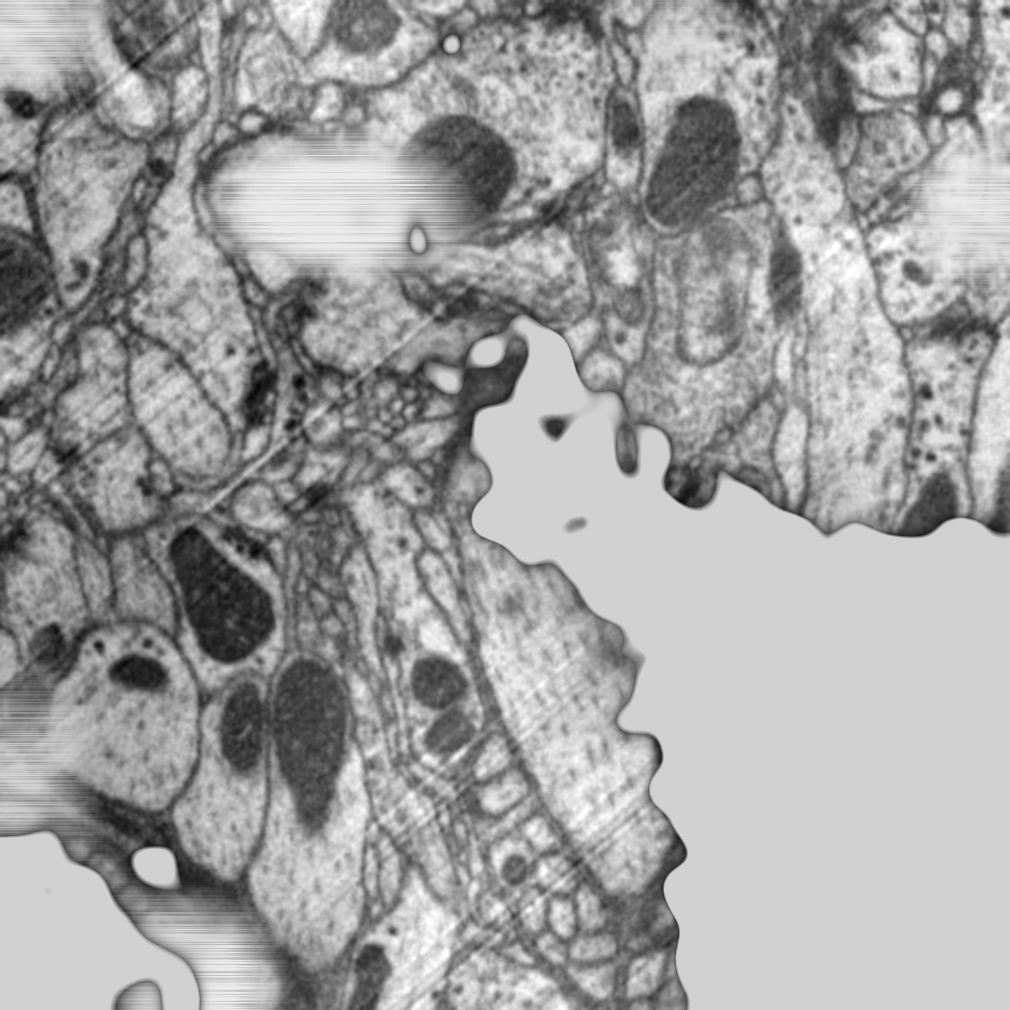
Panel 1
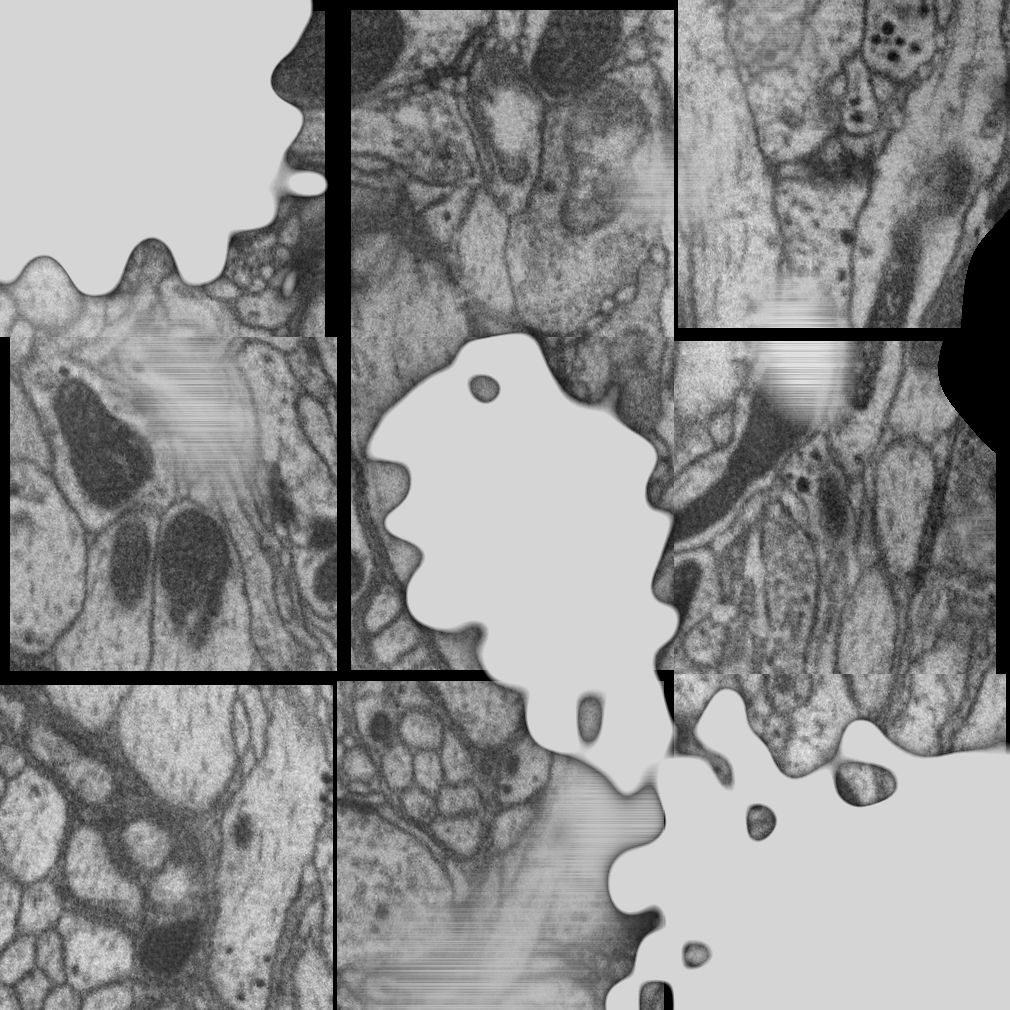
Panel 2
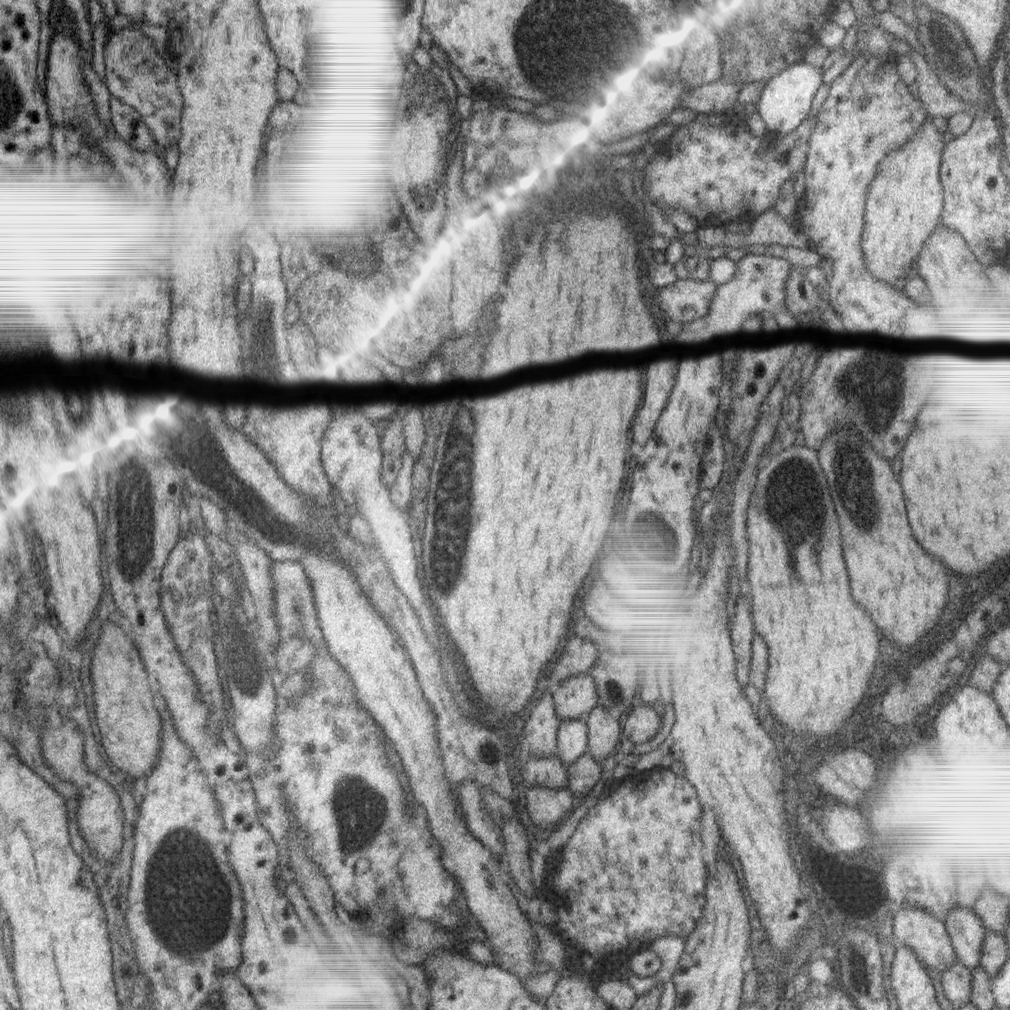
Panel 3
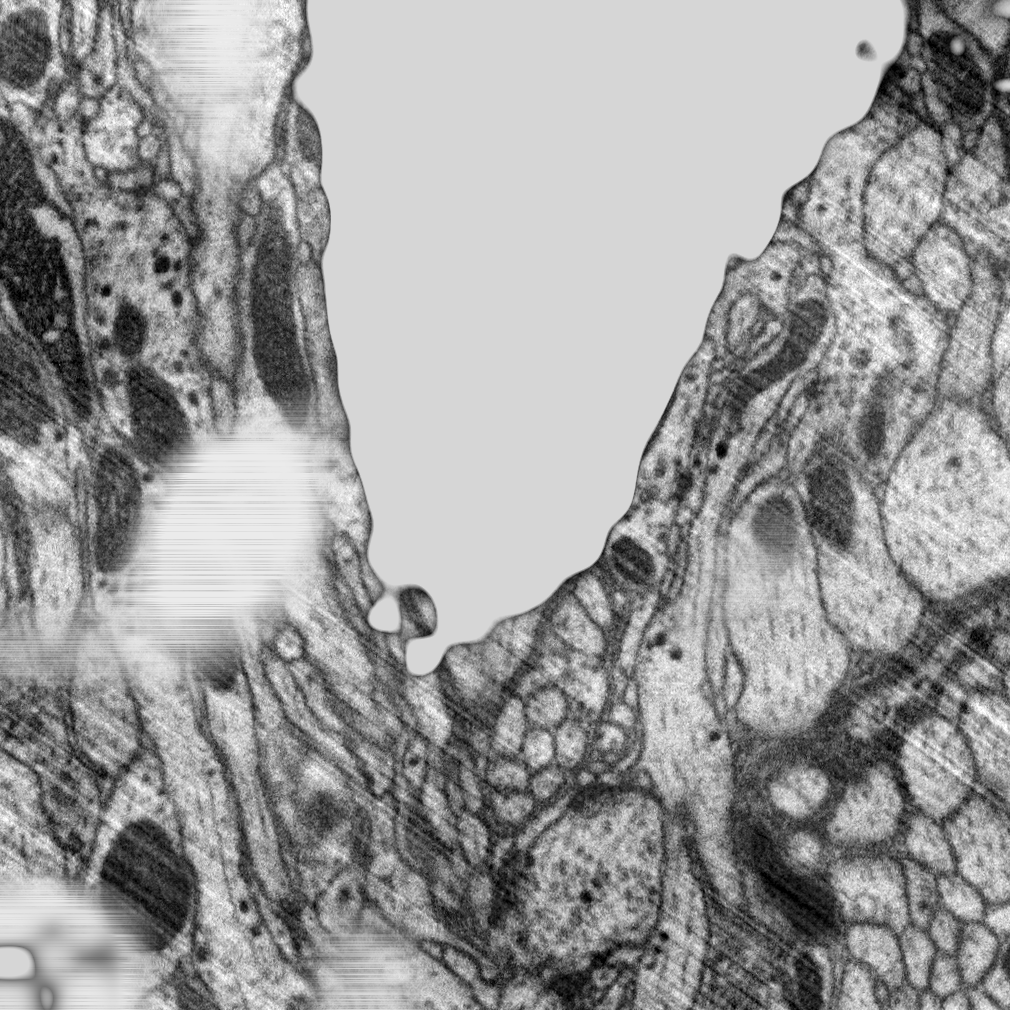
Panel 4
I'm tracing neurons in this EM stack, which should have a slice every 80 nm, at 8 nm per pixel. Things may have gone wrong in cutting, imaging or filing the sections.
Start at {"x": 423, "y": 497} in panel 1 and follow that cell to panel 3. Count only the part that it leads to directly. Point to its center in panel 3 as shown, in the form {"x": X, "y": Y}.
{"x": 760, "y": 284}

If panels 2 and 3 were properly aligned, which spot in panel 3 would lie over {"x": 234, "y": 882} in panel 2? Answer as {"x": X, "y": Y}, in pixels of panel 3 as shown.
{"x": 784, "y": 834}

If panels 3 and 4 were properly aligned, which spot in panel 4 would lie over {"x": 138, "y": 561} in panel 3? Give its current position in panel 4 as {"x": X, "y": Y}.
{"x": 118, "y": 556}

